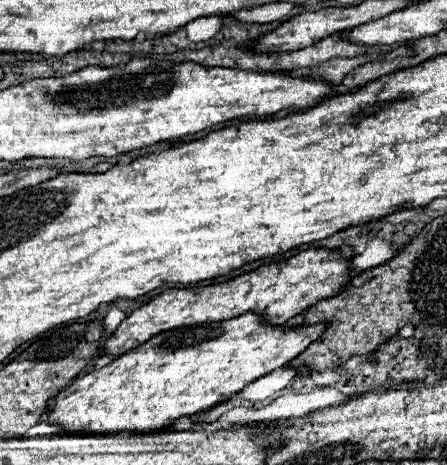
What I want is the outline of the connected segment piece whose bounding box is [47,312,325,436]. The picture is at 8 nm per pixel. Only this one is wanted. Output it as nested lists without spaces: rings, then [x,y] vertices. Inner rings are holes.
[[[249,312],[227,322],[213,322],[203,326],[187,326],[161,332],[145,344],[115,358],[111,364],[77,376],[67,388],[63,388],[55,396],[57,404],[49,410],[47,422],[61,426],[67,434],[163,434],[163,430],[167,430],[175,420],[211,408],[227,400],[229,396],[237,394],[249,382],[269,374],[275,368],[285,366],[297,354],[301,354],[301,350],[305,350],[313,340],[317,340],[323,334],[323,328],[325,324],[281,330],[279,326],[265,326],[261,316]]]

